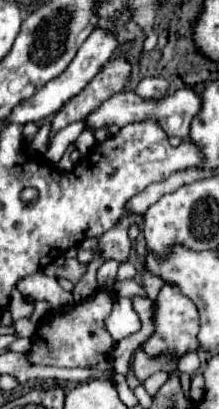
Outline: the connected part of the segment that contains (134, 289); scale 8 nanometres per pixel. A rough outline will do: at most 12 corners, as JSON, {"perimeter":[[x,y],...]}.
{"perimeter":[[134,279],[115,282],[118,297],[146,296]]}

